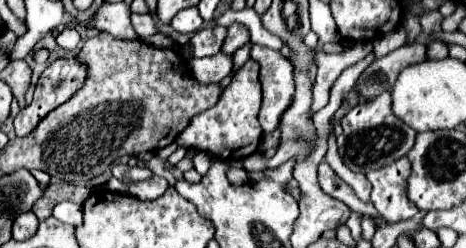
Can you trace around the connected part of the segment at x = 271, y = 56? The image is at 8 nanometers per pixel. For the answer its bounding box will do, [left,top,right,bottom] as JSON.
[250,45,294,133]

